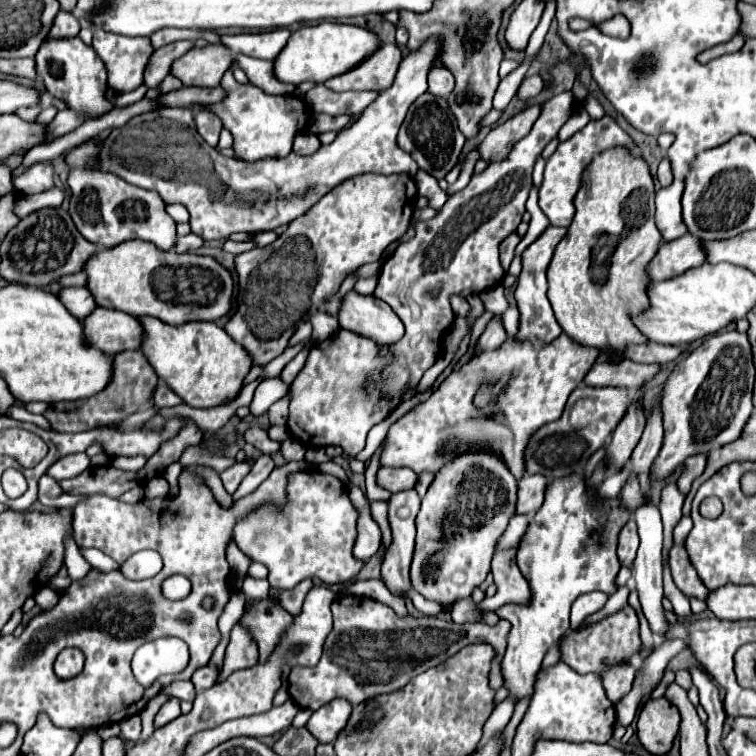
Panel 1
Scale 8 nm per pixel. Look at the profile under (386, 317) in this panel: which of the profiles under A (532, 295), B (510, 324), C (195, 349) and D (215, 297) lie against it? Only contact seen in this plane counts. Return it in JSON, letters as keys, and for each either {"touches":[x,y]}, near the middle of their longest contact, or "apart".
{"A":"apart","B":"apart","C":"apart","D":"apart"}

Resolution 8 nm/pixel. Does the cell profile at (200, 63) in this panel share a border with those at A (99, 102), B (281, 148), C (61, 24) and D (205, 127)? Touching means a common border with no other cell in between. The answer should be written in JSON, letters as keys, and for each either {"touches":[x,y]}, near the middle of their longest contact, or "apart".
{"A":"apart","B":{"touches":[224,74]},"C":"apart","D":"apart"}

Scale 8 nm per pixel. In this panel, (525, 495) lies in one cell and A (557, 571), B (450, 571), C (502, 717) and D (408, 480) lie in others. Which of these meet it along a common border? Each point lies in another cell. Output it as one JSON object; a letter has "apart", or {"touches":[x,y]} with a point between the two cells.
{"A":{"touches":[543,499]},"B":{"touches":[516,496]},"C":"apart","D":"apart"}

